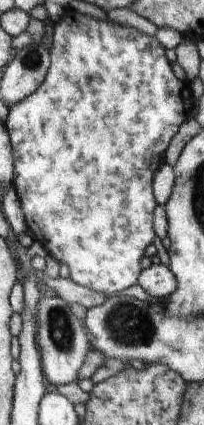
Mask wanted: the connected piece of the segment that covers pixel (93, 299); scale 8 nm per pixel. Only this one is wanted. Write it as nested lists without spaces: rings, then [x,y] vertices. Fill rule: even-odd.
[[[44,272],[41,273],[40,277],[46,285],[56,291],[58,298],[68,304],[78,303],[88,309],[101,305],[106,299],[106,295],[101,292],[76,284],[70,278],[62,279],[59,276],[54,279]]]

